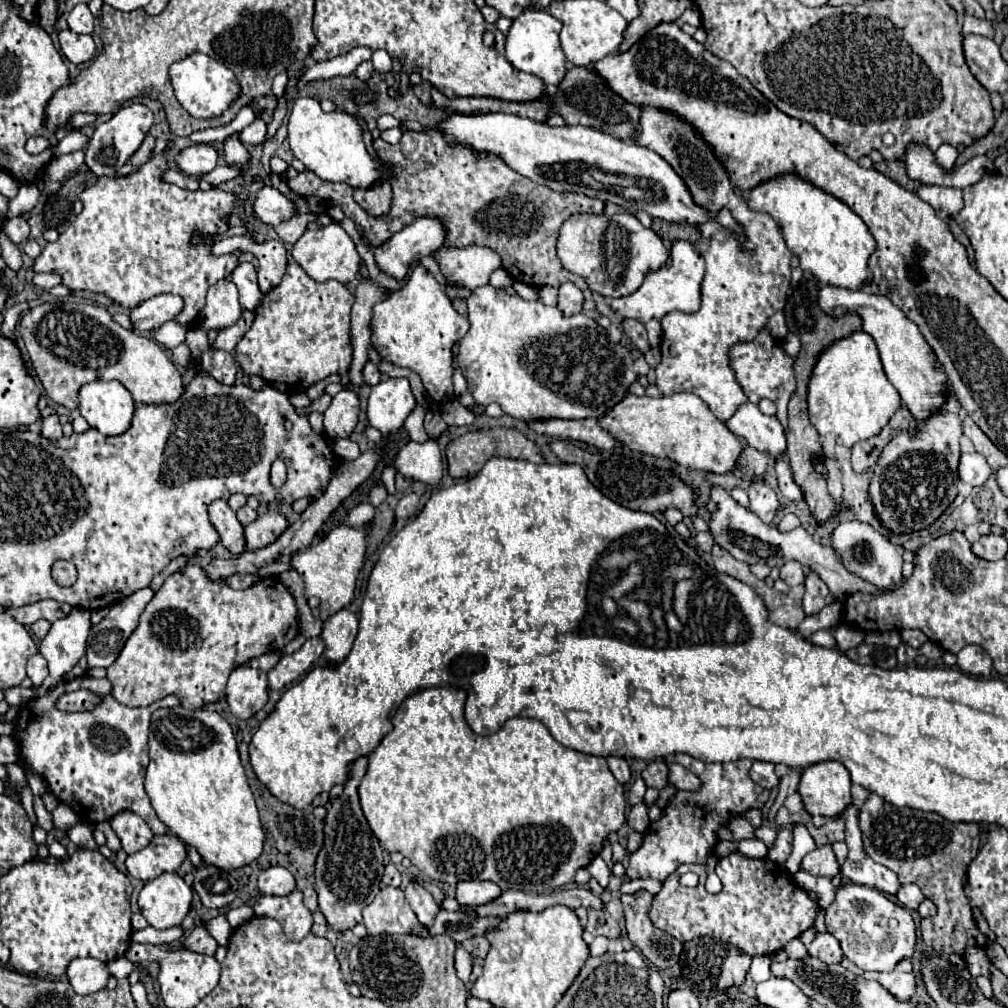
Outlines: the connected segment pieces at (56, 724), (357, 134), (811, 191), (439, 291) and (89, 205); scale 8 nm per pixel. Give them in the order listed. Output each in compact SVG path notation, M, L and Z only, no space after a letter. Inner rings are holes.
M89 675L65 681L55 687L45 697L33 699L23 705L17 725L15 725L15 741L19 753L27 759L27 763L47 781L49 791L61 801L67 803L81 821L87 823L103 823L109 821L115 813L133 811L145 819L155 835L165 835L167 827L155 815L149 797L145 793L143 781L149 765L149 719L151 713L161 707L177 707L179 697L169 695L149 707L127 707L121 705L111 695L109 679L93 679ZM91 689L101 701L93 711L67 713L57 709L57 699L65 693Z
M303 97L297 99L289 115L289 145L293 155L317 177L323 181L341 181L349 183L353 189L367 189L383 179L391 181L391 165L373 157L363 143L363 127L359 121L347 113L331 111L323 113L321 105L315 99Z
M781 175L755 187L749 197L749 207L775 219L783 229L783 239L789 251L799 257L801 269L811 271L819 283L857 291L871 279L867 263L877 247L875 239L861 217L833 195L823 193L797 175Z
M413 267L405 287L373 307L371 327L371 343L379 355L397 367L415 371L421 377L427 395L435 403L445 403L455 397L453 345L469 331L469 321L465 315L455 311L451 299L445 295L445 287L425 267Z
M155 155L131 175L99 177L95 185L87 187L79 195L83 203L83 211L67 227L67 231L59 235L57 241L47 243L43 253L35 259L33 271L55 273L63 279L61 283L67 289L105 295L123 309L133 309L145 299L151 299L161 293L181 295L185 305L183 311L173 321L197 329L203 319L207 289L213 283L217 283L217 279L223 279L225 273L233 273L233 269L237 267L237 257L231 253L217 257L211 253L213 243L193 243L193 239L195 237L211 239L219 233L225 233L229 229L229 223L225 219L235 213L235 205L239 197L235 193L221 189L209 189L209 191L181 189L177 185L163 181L163 173L167 169L169 169L167 159L163 155Z

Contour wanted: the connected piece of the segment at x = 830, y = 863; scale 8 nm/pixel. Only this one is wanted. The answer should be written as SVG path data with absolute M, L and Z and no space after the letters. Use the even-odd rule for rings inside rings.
M823 845L823 847L817 847L813 849L811 853L807 853L803 857L803 863L801 867L811 873L811 875L821 875L821 877L835 877L839 873L839 863L837 863L837 857L833 853L831 847Z

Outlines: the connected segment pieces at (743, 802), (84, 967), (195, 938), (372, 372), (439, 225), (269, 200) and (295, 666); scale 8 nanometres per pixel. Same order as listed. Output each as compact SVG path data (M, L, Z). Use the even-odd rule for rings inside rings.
M683 753L675 755L675 759L677 763L699 775L701 791L675 793L671 803L665 807L661 819L655 821L643 835L641 847L631 853L627 867L629 879L651 877L657 881L665 881L683 863L707 863L707 857L713 853L719 841L719 829L727 827L731 817L735 815L745 815L753 807L763 809L769 799L769 791L751 781L749 759L739 759L731 763L703 763Z
M85 957L85 959L71 961L71 965L67 969L67 977L69 977L69 983L75 989L75 993L89 995L89 993L97 993L97 991L105 989L111 975L103 961Z
M199 925L185 937L183 947L195 953L201 953L201 955L213 955L217 949L217 941Z
M367 363L365 365L365 369L363 369L363 379L365 379L365 383L369 385L369 387L375 387L379 381L381 381L381 373L379 373L379 369L377 369L377 365L375 363Z
M415 219L415 223L395 233L389 241L375 249L375 263L383 273L395 279L403 279L407 275L407 269L419 261L419 257L427 257L443 247L445 237L447 231L441 219Z
M275 187L259 189L253 211L255 217L267 225L279 225L283 221L289 221L297 213L295 203L285 195L281 195Z
M321 637L307 639L299 651L293 655L281 657L281 661L269 671L269 687L271 689L283 689L285 685L299 679L319 657L323 655L325 643Z

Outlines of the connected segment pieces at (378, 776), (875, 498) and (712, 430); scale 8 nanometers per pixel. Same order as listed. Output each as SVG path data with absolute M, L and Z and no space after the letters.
M435 687L399 705L393 731L369 755L367 773L359 785L371 831L383 849L401 853L431 881L493 881L501 891L517 889L533 895L573 883L577 869L587 867L603 849L607 835L625 823L623 785L617 783L603 757L563 747L537 719L513 717L493 735L475 735L463 717L465 697L461 689Z
M951 387L947 389L945 403L935 409L927 419L915 419L913 427L899 431L881 451L869 479L869 501L881 525L895 533L913 533L933 525L955 501L959 481L959 439L963 435L963 417L959 399Z
M675 393L671 397L637 397L627 395L617 403L601 421L601 427L607 429L615 439L619 439L631 451L641 451L653 457L671 459L683 467L699 469L705 473L725 475L735 469L747 443L733 435L699 399L695 393Z

